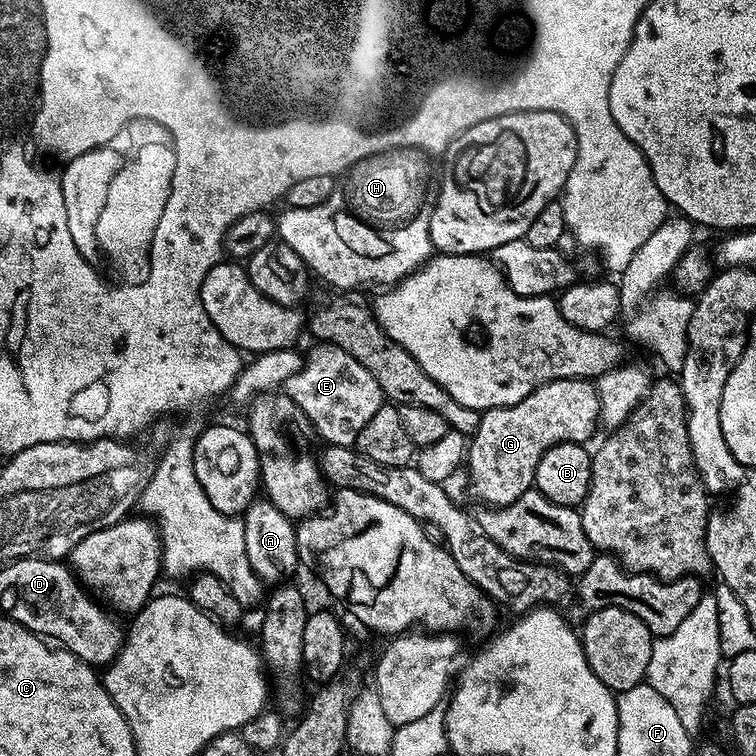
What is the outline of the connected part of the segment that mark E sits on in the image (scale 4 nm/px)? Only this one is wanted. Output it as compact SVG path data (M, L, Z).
M313 343L302 367L282 386L285 396L294 401L308 420L311 431L324 439L325 445L337 444L347 448L355 445L358 434L374 414L386 403L382 386L374 382L374 374L346 350L333 344Z

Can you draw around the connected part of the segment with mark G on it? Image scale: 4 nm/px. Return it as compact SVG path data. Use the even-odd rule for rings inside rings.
M581 378L579 380L552 380L549 384L544 384L540 388L535 388L530 394L526 394L526 398L522 398L522 402L514 402L514 406L506 406L505 408L489 408L481 415L480 424L475 432L471 433L470 443L468 446L468 455L466 457L466 472L468 468L468 480L472 483L472 492L481 500L484 506L499 506L514 502L526 491L529 491L536 483L536 467L542 458L542 454L546 454L546 450L550 450L559 444L582 444L587 445L588 439L596 432L596 419L600 416L600 396L596 393L596 388L591 379Z

